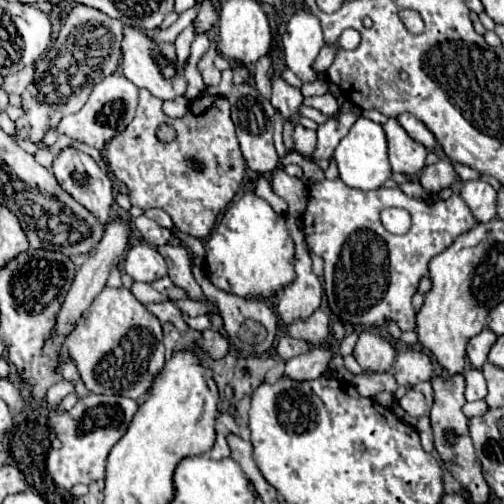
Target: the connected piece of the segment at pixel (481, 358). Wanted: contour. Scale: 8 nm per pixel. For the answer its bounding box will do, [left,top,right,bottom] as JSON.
[466,328,498,368]

